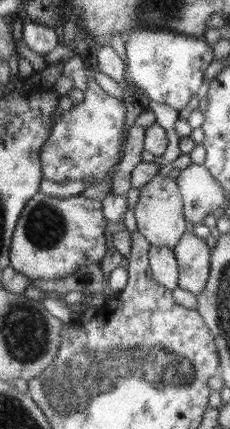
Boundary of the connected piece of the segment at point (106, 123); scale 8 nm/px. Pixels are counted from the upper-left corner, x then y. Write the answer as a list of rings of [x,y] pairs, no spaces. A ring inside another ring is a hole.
[[[90,67],[87,71],[87,87],[84,92],[84,100],[64,111],[53,124],[50,136],[41,147],[40,159],[43,171],[43,179],[55,181],[95,181],[98,184],[108,175],[108,171],[117,169],[117,163],[123,157],[126,140],[123,138],[126,108],[122,100],[106,93],[95,80],[95,72]]]

